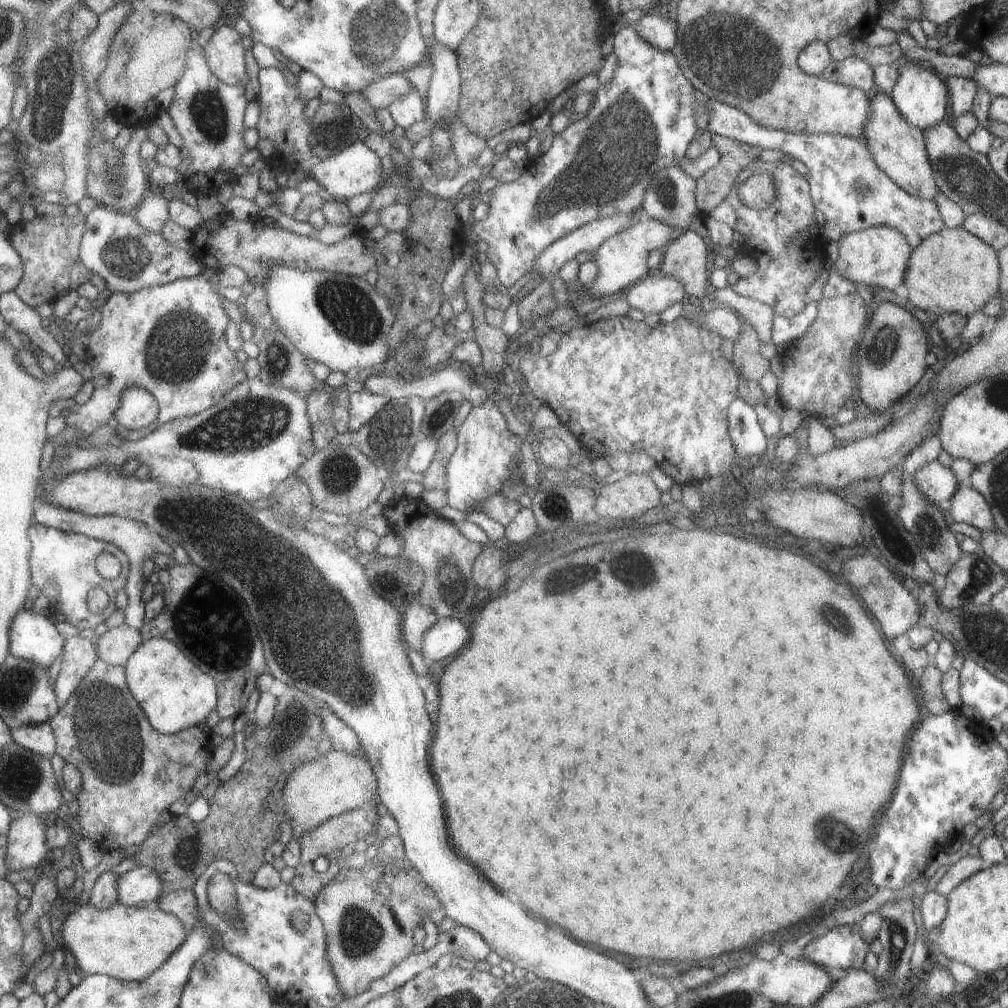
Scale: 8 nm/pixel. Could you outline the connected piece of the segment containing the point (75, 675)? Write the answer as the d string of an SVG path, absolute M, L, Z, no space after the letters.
M79 635L68 639L59 662L55 683L57 700L61 708L71 700L81 680L99 659L95 639L82 638Z

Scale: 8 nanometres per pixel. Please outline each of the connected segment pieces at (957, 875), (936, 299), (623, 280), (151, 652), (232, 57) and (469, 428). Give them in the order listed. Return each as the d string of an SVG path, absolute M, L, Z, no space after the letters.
M963 856L959 858L933 886L933 892L947 896L952 888L955 888L963 879L986 869L989 865L979 856Z
M961 226L953 229L942 227L938 232L921 240L912 250L902 284L907 290L905 300L931 316L941 339L954 344L959 332L966 326L966 318L977 313L998 294L998 275L998 257L995 250L963 230Z
M643 216L639 222L635 222L632 226L629 225L627 229L609 236L594 250L595 260L593 262L598 268L597 278L594 279L591 288L583 288L583 292L589 290L594 296L591 299L600 297L609 299L621 290L627 289L629 285L633 285L637 280L646 276L648 272L646 268L647 254L651 250L665 248L675 234L674 228L665 222L649 220Z
M155 637L146 640L129 658L125 668L129 690L132 690L137 702L141 703L145 716L161 732L175 734L199 726L216 709L219 697L217 681L201 670L169 638Z
M216 26L204 50L209 67L222 82L232 85L246 82L245 44L233 26Z
M486 400L471 410L457 427L457 439L446 433L437 440L437 452L431 466L422 473L420 484L423 489L434 490L445 487L448 505L461 512L472 512L479 502L499 492L501 482L507 478L507 468L517 466L517 446L523 440L511 436L505 428L505 420L497 410L497 402Z

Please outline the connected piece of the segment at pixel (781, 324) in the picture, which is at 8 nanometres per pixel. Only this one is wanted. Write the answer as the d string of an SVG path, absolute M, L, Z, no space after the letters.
M807 300L801 311L793 317L786 318L774 314L770 342L776 346L796 340L813 322L816 315L817 302L813 300Z

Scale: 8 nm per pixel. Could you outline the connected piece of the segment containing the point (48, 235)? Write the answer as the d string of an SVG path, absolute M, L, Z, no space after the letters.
M65 212L58 218L39 214L29 222L12 226L9 238L23 261L23 276L15 292L28 306L36 307L53 302L62 294L77 291L89 283L94 274L84 266L80 258L80 247L86 230L87 218L79 214L69 219Z

